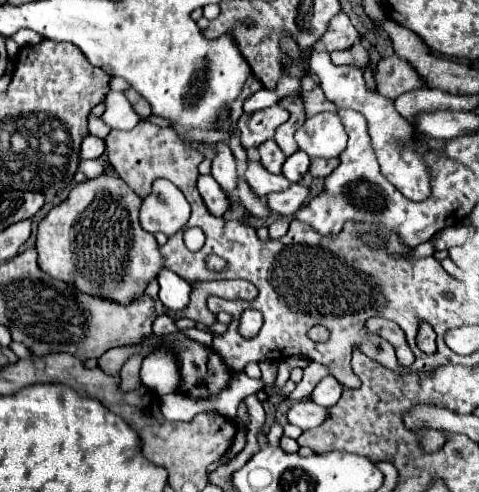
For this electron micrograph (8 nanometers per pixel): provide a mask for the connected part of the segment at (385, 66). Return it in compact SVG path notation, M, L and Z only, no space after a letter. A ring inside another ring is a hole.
M399 56L383 58L377 64L375 82L377 82L377 92L391 100L405 94L407 90L417 90L427 86L423 78L419 80L417 70L407 60L401 60Z

